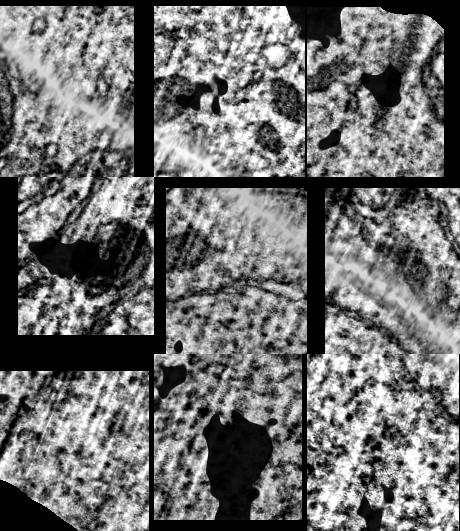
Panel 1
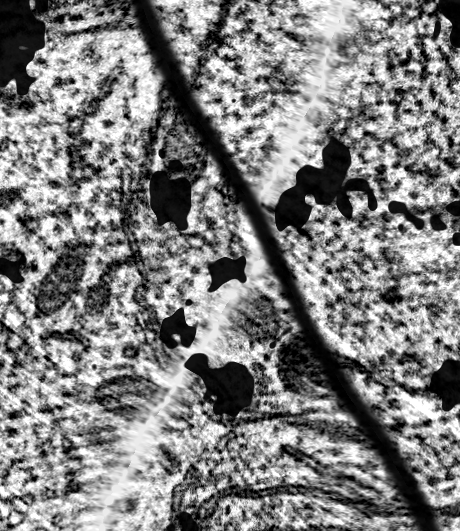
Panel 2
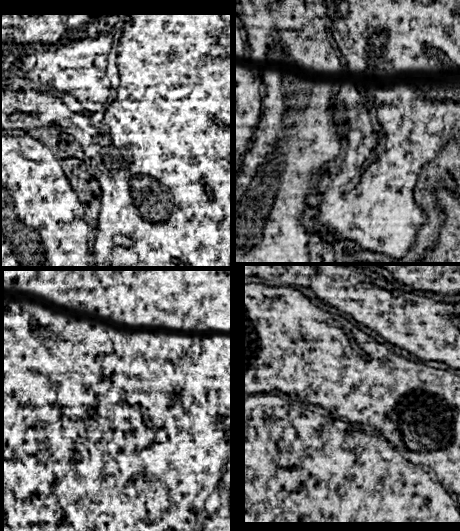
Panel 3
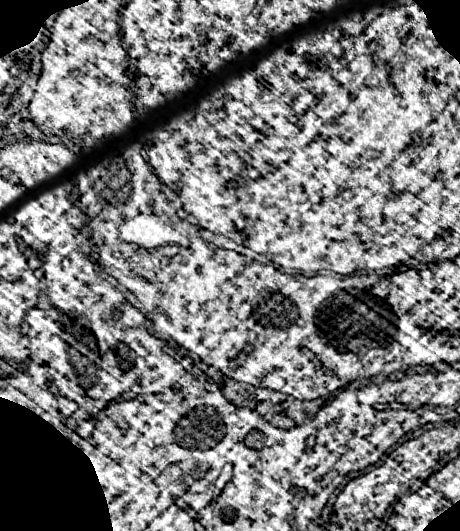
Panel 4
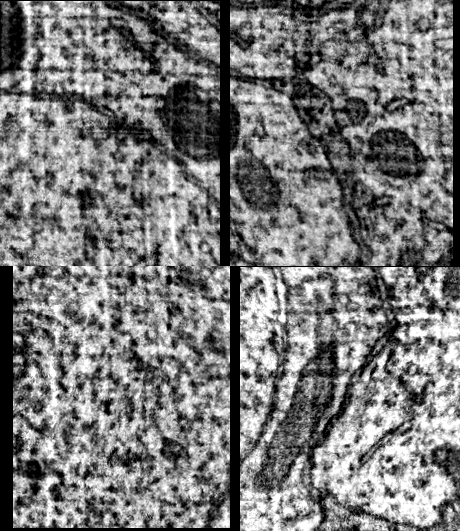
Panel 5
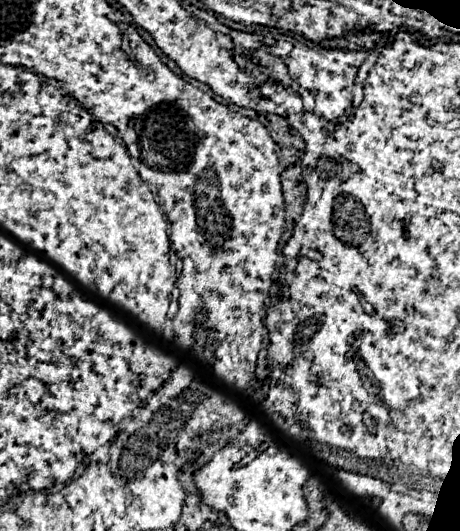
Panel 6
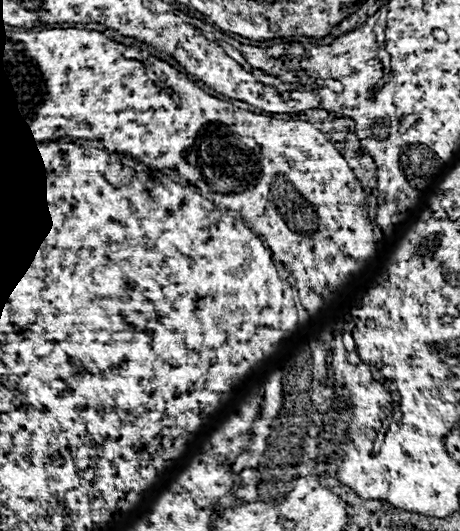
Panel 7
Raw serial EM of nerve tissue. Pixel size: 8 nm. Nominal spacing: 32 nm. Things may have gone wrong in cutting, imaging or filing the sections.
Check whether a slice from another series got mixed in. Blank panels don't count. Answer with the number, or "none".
none

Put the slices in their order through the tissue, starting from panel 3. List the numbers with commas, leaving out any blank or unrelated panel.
3, 6, 7, 1, 5, 2, 4

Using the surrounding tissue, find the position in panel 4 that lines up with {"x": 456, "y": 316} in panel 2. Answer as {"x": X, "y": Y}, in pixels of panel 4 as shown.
{"x": 457, "y": 179}

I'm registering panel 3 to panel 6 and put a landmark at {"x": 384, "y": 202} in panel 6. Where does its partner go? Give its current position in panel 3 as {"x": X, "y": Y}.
{"x": 177, "y": 168}

